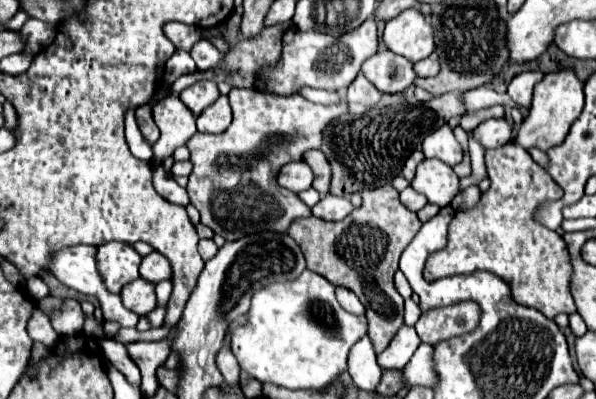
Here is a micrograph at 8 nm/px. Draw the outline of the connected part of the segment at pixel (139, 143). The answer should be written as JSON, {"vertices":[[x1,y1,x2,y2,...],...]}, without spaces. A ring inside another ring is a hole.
{"vertices":[[127,110,127,114,125,114,125,140,135,158,147,160,147,162,153,158,151,146,145,144,145,138,141,136,141,132,135,124,135,110]]}

